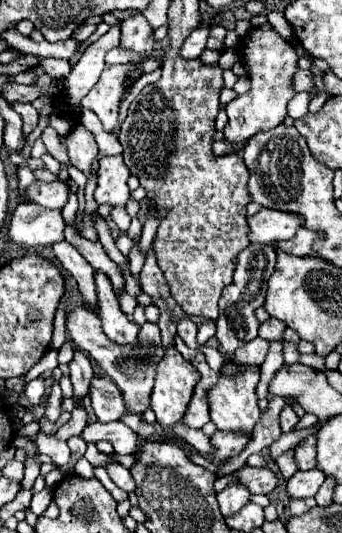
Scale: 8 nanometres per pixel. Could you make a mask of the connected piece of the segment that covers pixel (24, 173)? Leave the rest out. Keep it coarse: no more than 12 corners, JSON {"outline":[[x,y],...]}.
{"outline":[[28,167],[18,170],[18,199],[25,202],[23,191],[37,181]]}

